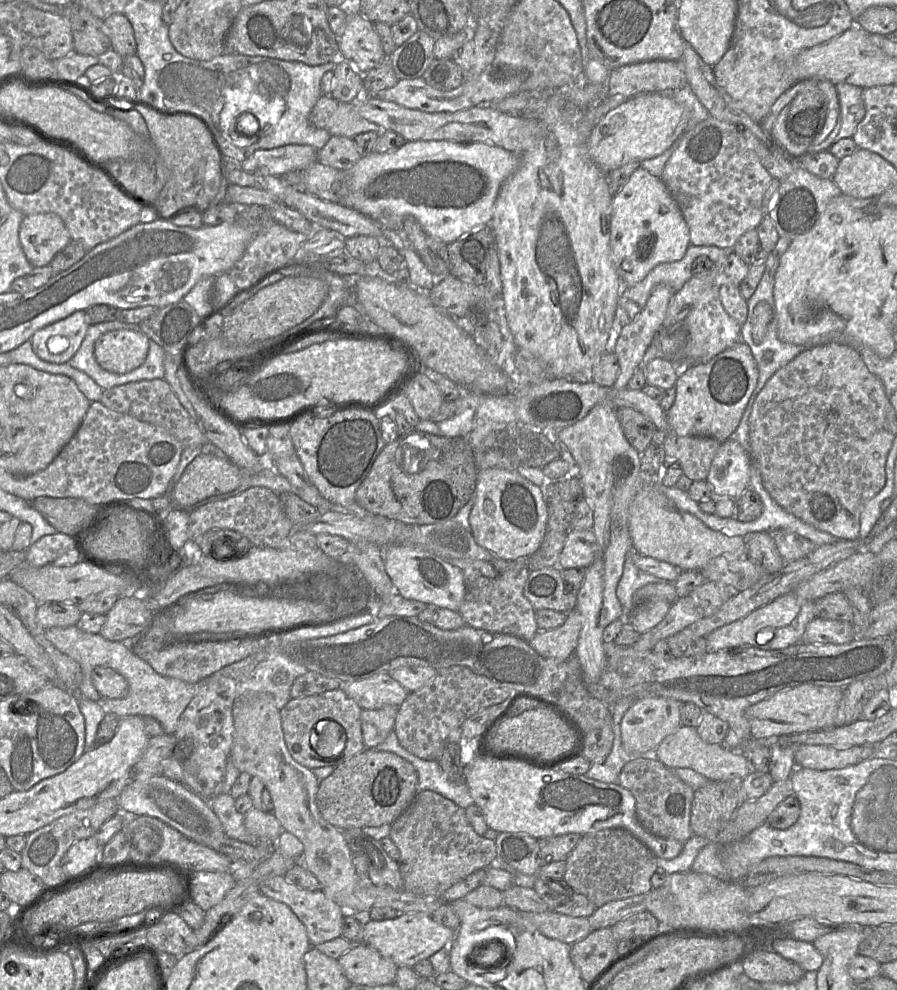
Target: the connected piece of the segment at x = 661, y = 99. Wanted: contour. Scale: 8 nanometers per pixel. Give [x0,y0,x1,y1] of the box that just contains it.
[588,93,688,173]

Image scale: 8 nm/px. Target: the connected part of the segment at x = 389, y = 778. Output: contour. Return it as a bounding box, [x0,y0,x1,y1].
[316,748,417,830]

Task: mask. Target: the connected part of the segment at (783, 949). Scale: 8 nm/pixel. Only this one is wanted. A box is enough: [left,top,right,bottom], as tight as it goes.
[770,937,823,972]

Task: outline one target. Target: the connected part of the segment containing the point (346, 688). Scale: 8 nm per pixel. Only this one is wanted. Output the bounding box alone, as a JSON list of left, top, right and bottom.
[341,673,409,710]

